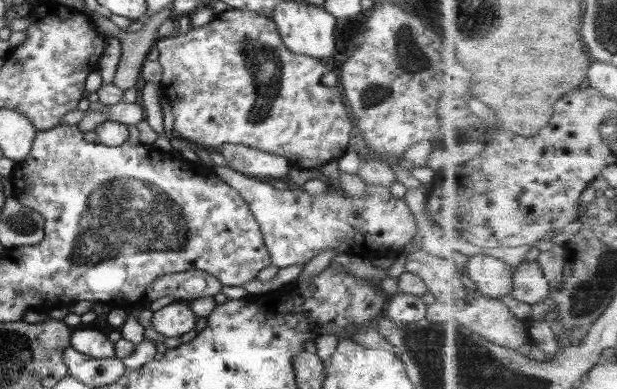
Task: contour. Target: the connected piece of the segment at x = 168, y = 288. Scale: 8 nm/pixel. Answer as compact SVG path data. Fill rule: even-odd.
M187 270L163 274L153 280L146 289L144 302L151 302L161 296L172 296L174 300L189 302L200 297L213 297L223 284L207 272Z

